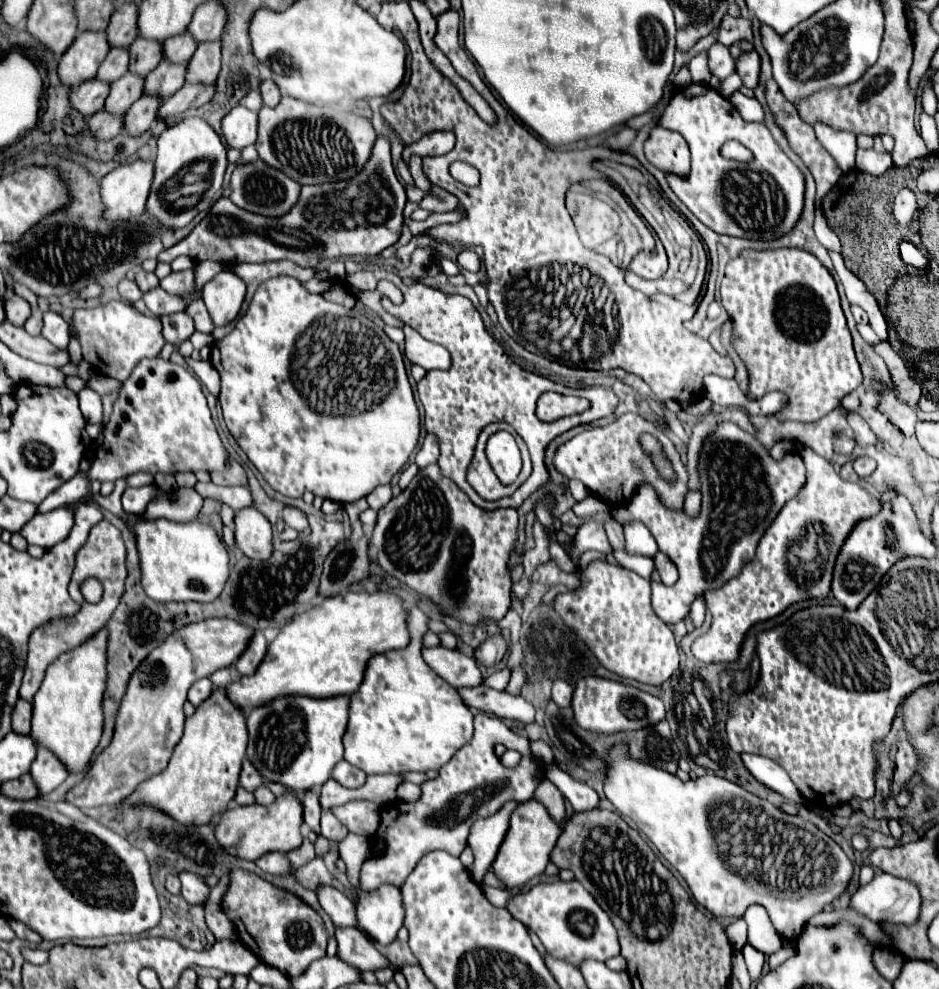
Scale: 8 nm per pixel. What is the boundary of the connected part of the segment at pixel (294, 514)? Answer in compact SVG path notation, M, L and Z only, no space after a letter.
M285 507L285 509L283 509L283 519L285 519L285 523L287 523L289 527L293 527L293 529L297 529L297 531L307 529L307 517L305 517L305 513L303 513L301 509L297 509L297 507Z

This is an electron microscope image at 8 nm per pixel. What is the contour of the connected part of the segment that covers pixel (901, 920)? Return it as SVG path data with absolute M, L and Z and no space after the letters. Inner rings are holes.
M877 873L873 877L873 881L869 881L867 885L861 885L857 889L857 893L851 897L851 907L857 909L859 913L867 915L875 923L889 921L889 923L897 923L897 925L911 925L919 917L921 895L913 883L899 879L899 877L893 877L889 873Z

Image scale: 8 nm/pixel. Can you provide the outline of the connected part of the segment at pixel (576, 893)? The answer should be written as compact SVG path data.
M577 881L539 883L531 887L531 891L519 893L509 899L507 909L517 921L531 927L541 939L543 947L557 959L579 965L583 959L607 961L609 957L619 955L619 943L615 939L617 931L609 915L605 915L597 901Z

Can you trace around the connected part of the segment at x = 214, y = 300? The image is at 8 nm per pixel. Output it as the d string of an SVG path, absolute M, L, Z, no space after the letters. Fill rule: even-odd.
M221 271L203 289L203 301L217 327L233 321L245 299L245 283L231 271Z

